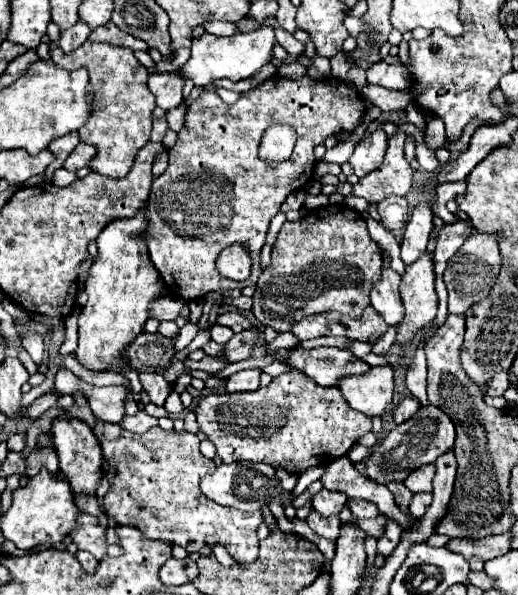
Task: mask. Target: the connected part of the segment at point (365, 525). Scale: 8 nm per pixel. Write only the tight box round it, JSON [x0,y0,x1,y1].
[358,514,386,538]

